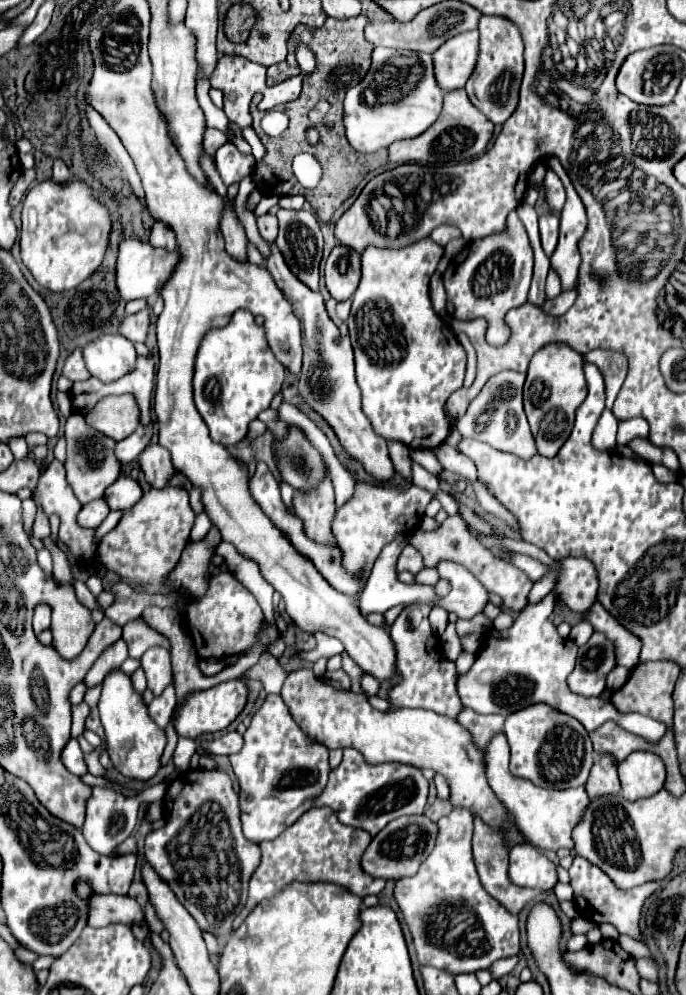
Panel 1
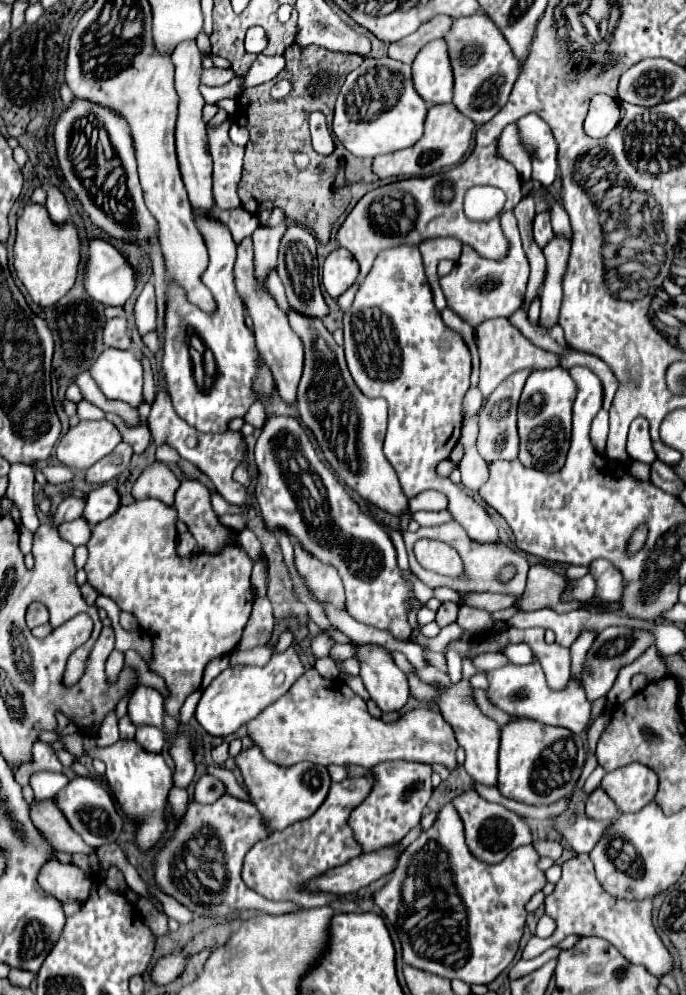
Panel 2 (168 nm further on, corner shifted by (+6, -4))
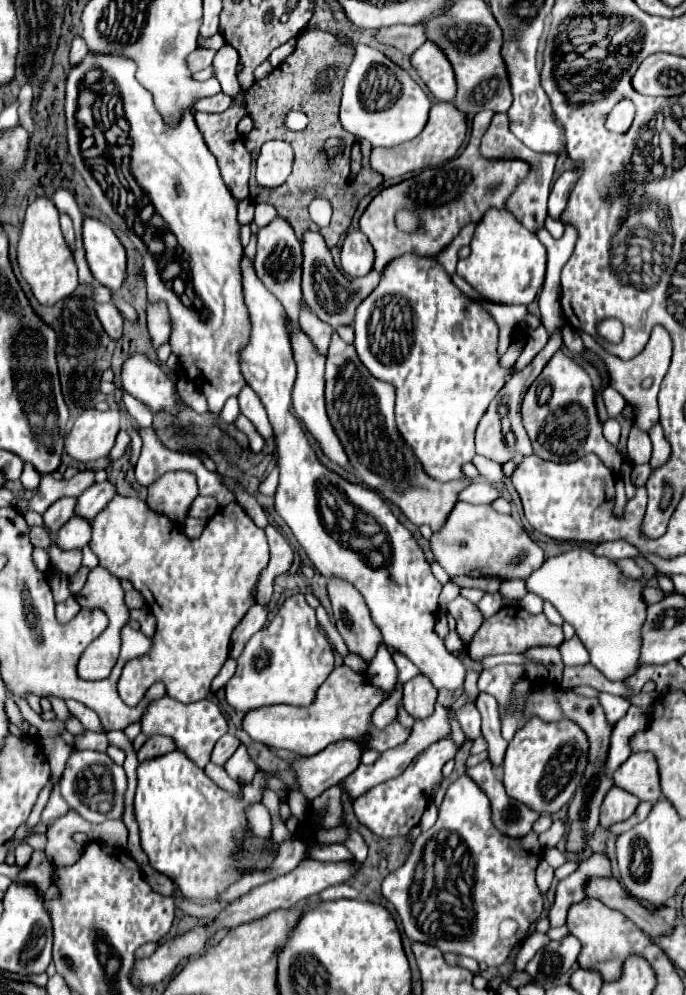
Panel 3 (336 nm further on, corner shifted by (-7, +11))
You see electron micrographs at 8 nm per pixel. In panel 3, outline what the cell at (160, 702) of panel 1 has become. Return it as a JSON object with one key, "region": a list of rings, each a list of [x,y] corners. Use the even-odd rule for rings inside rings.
{"region":[[[156,735],[156,737],[150,737],[142,745],[142,749],[138,751],[138,759],[144,761],[144,759],[150,759],[150,757],[158,757],[158,755],[164,755],[164,753],[168,753],[172,749],[176,749],[176,743],[170,737]]]}

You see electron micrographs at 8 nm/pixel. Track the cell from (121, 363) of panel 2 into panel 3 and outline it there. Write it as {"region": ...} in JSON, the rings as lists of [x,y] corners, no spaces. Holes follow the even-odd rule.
{"region":[[[144,353],[130,355],[122,365],[122,387],[152,411],[166,409],[176,417],[176,383]]]}

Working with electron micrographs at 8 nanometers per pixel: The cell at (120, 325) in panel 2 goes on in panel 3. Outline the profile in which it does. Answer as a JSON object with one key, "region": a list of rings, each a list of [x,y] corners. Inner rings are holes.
{"region":[[[114,303],[96,305],[96,313],[98,313],[98,319],[102,321],[106,333],[108,333],[112,339],[120,339],[120,337],[122,337],[122,331],[124,331],[124,317],[122,317],[122,313],[116,309],[116,305],[114,305]]]}

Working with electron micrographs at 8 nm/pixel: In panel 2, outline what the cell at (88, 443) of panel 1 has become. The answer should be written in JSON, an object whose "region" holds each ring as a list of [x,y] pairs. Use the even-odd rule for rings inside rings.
{"region":[[[65,498],[55,510],[53,510],[53,526],[61,526],[63,522],[71,522],[75,518],[81,518],[83,514],[83,504],[85,500],[81,498]]]}

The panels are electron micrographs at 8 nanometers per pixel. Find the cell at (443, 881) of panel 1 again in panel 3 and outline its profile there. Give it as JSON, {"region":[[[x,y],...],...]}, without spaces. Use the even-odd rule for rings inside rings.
{"region":[[[462,775],[448,787],[434,827],[422,831],[422,835],[414,841],[406,863],[382,881],[382,895],[396,907],[410,941],[434,945],[442,953],[472,957],[488,967],[500,967],[510,957],[512,949],[524,941],[530,925],[536,923],[542,913],[544,901],[534,881],[542,853],[544,849],[538,841],[538,833],[534,831],[520,839],[498,833],[490,821],[488,797],[476,783],[472,783],[470,777]],[[456,839],[460,841],[462,849],[456,847]],[[508,923],[514,923],[514,931],[504,927]]]}

